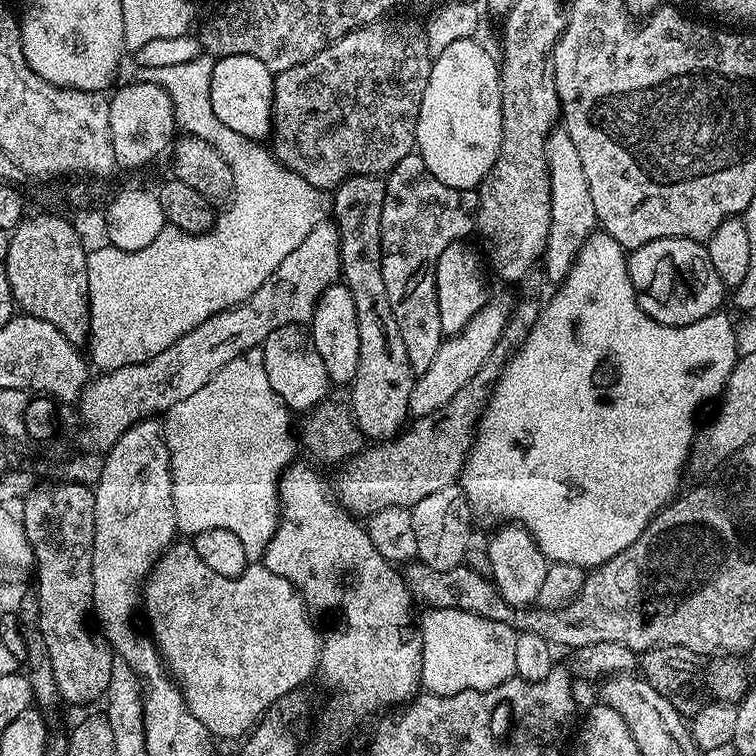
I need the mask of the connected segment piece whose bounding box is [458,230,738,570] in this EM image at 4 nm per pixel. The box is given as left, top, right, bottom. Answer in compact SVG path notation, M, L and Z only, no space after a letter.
M597 230L589 236L580 253L576 255L570 274L559 284L555 292L552 301L541 307L540 316L528 331L528 337L518 351L508 357L508 363L504 365L503 372L497 378L492 396L488 400L488 409L476 428L476 440L472 443L464 469L460 471L458 483L466 494L473 517L481 516L482 519L488 520L494 516L500 519L500 522L515 522L531 534L542 554L550 562L570 562L585 570L591 570L614 558L614 554L622 554L622 550L626 550L630 542L637 540L649 522L662 509L668 507L681 491L680 475L683 474L684 468L686 472L698 431L696 415L707 400L715 401L719 397L736 366L736 324L724 310L714 311L698 322L683 324L677 328L671 328L668 324L658 324L654 318L644 313L642 306L636 301L636 291L628 273L626 249L614 242L614 238L610 238L610 234L603 230Z

